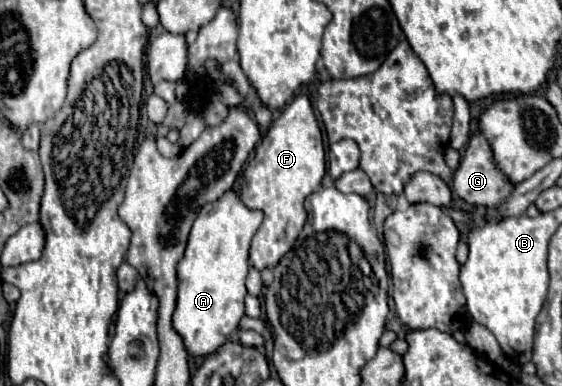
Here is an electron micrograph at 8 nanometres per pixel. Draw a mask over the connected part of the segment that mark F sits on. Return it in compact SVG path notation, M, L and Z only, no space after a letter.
M296 95L274 119L268 133L256 147L252 167L244 171L246 181L242 187L242 201L250 209L264 211L264 221L250 245L250 263L254 267L274 267L282 255L290 251L308 217L304 211L304 199L320 187L324 173L326 157L318 121L310 99L306 95Z

